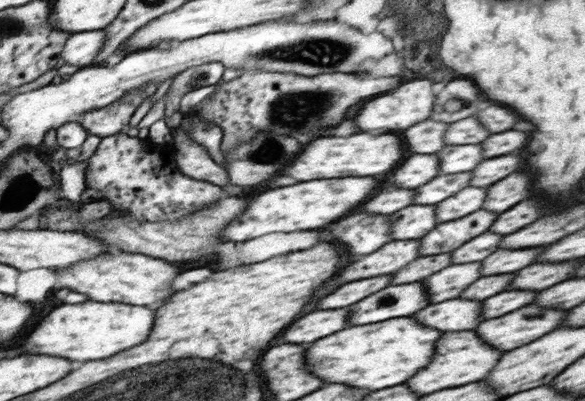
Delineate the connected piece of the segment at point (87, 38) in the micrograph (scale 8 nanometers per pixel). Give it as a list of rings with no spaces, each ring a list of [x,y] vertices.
[[[90,31],[90,33],[80,33],[72,35],[66,53],[62,53],[61,65],[76,65],[76,67],[88,67],[92,61],[100,55],[100,49],[106,43],[106,31]]]

